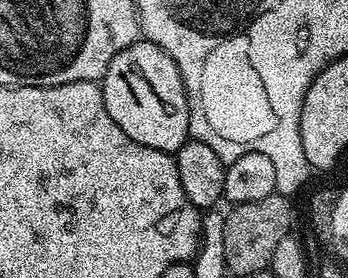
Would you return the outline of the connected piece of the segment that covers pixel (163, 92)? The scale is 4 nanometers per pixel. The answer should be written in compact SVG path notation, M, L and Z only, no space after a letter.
M139 39L136 43L126 46L110 62L102 81L106 110L110 110L110 118L134 138L134 142L142 142L142 146L150 146L154 150L171 152L175 154L184 141L189 139L188 131L188 95L184 89L184 83L180 77L178 66L166 50L162 50L157 44L152 44L146 39Z

